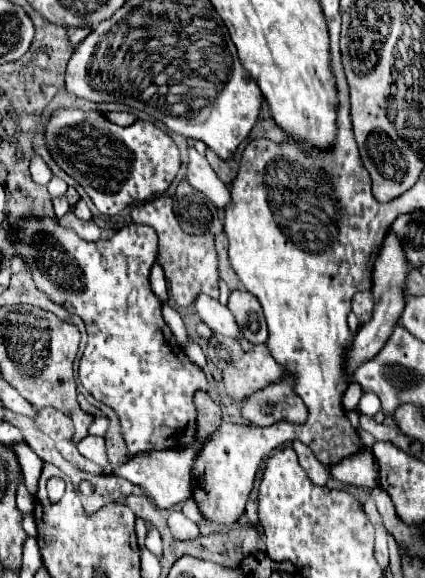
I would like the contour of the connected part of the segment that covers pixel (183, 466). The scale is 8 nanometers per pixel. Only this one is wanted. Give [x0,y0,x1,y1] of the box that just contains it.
[114,439,202,507]

